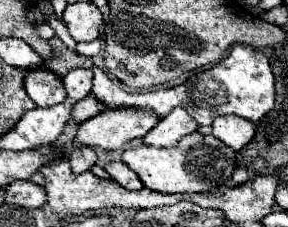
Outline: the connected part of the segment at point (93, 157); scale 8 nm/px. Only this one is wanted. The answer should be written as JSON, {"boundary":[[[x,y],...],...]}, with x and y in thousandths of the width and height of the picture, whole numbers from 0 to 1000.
{"boundary":[[[267,652],[240,687],[240,722],[247,722],[247,749],[260,767],[316,749],[330,731],[330,714],[337,714],[337,678],[323,670],[323,652]]]}

